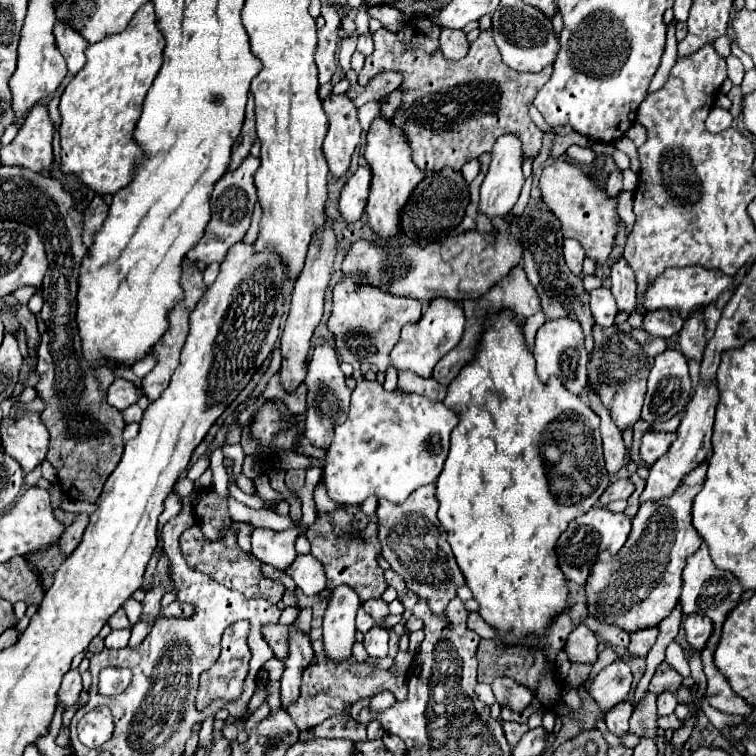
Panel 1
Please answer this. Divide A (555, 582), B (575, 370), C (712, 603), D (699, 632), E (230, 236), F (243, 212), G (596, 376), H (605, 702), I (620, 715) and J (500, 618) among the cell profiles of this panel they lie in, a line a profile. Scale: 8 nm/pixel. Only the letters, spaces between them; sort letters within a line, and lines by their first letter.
A J
B
C
D
E F
G
H
I

